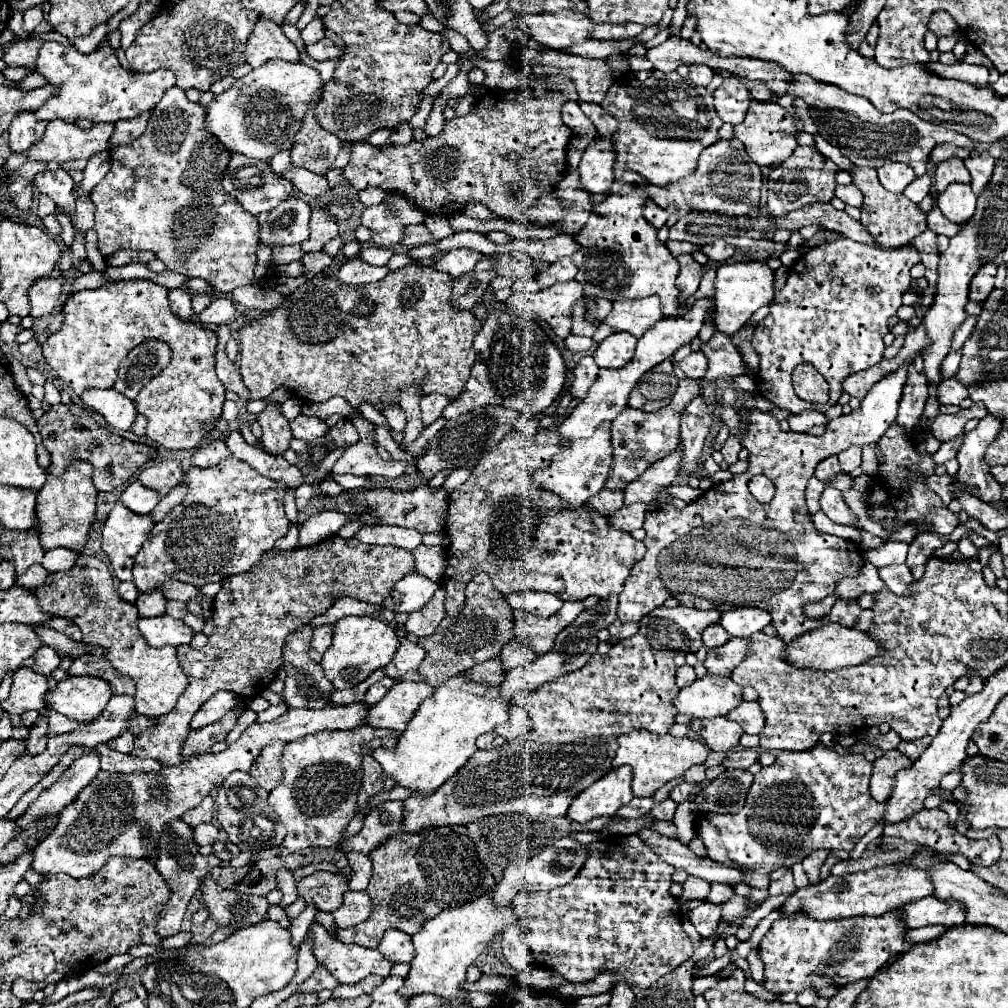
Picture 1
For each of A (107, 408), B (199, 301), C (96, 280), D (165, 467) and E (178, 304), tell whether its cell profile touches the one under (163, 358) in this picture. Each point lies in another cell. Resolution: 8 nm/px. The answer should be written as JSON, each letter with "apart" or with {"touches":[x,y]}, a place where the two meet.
{"A":{"touches":[122,393]},"B":"apart","C":"apart","D":"apart","E":"apart"}

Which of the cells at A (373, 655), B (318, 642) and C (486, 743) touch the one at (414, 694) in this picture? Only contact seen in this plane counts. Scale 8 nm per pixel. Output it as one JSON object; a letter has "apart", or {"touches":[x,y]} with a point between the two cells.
{"A":"apart","B":"apart","C":"apart"}

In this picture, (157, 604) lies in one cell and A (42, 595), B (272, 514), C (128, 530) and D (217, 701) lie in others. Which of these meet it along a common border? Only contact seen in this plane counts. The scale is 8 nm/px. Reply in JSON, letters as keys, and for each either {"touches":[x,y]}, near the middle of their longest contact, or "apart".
{"A":{"touches":[136,610]},"B":{"touches":[148,591]},"C":"apart","D":"apart"}

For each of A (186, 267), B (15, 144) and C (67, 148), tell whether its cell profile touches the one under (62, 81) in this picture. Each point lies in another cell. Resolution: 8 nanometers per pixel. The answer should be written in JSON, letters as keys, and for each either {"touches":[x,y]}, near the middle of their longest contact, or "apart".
{"A":{"touches":[162,97]},"B":{"touches":[37,119]},"C":{"touches":[61,119]}}

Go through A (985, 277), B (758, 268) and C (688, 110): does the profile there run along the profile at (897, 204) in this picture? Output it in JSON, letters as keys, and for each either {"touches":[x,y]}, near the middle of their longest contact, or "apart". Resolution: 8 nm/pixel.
{"A":"apart","B":"apart","C":"apart"}

